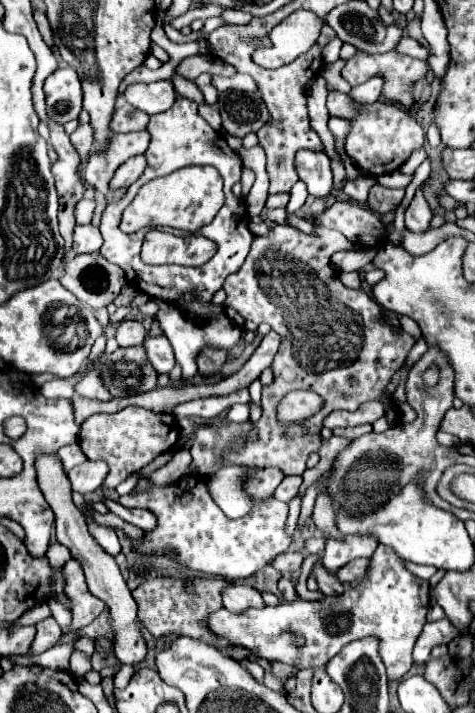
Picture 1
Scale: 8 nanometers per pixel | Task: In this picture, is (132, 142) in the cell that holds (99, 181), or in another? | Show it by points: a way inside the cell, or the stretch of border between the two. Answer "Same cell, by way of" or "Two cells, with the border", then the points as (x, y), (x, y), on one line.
Same cell, by way of (117, 158)

